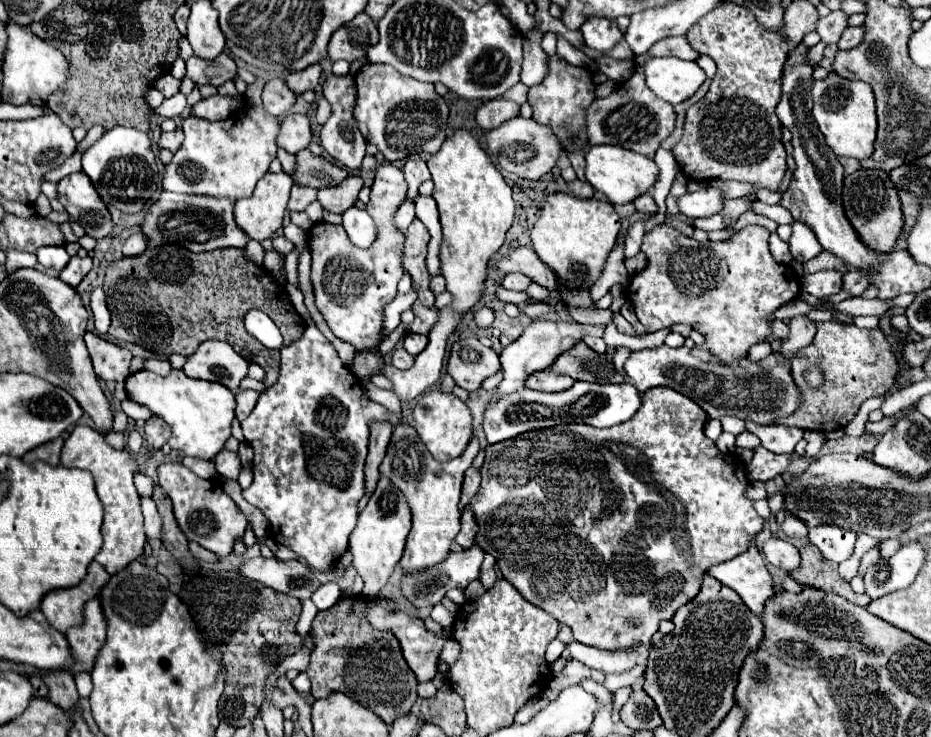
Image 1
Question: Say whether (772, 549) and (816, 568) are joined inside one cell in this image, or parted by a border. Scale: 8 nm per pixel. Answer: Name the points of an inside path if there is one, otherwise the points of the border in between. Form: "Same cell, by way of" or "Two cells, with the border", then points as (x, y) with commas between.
Two cells, with the border (789, 575), (790, 573), (792, 573), (792, 571), (795, 571), (800, 566), (801, 555), (799, 551)

